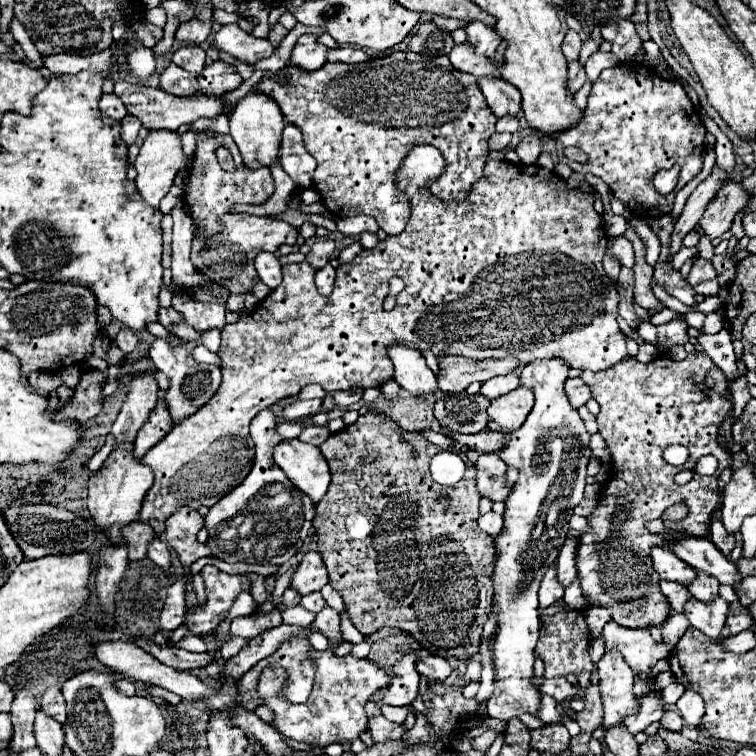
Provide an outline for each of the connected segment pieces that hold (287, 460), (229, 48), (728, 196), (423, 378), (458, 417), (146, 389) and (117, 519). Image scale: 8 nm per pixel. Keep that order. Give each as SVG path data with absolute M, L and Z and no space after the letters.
M286 439L274 449L274 463L308 497L318 503L330 485L330 469L316 445Z
M238 23L224 25L216 35L214 35L214 47L218 51L230 53L232 57L248 63L256 63L260 59L266 59L274 53L274 43L268 39L256 39L244 29L238 27Z
M728 181L716 195L716 199L708 205L706 213L698 221L704 235L710 239L722 237L734 221L734 215L746 207L750 201L750 193L742 187L740 181Z
M392 345L388 357L394 363L394 379L402 389L412 391L416 395L424 395L426 391L436 391L436 375L426 365L420 351L404 345L402 347Z
M468 393L446 395L436 401L434 417L446 431L458 433L478 433L488 425L488 409L490 399Z
M138 373L132 377L122 411L112 425L112 433L116 435L118 445L134 443L136 433L140 431L144 421L148 421L148 413L156 409L158 393L160 385L156 377L152 377L152 373Z
M132 445L128 449L114 449L108 459L102 463L100 471L94 473L88 481L88 513L98 529L110 527L114 523L126 525L132 521L140 521L140 505L144 501L144 493L152 487L152 469L140 465L140 459L132 457Z

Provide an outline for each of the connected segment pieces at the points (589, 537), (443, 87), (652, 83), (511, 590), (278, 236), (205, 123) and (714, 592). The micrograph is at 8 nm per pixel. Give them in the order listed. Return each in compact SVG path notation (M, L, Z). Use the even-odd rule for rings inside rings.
M704 353L688 355L684 361L674 361L664 355L650 363L626 359L606 371L584 371L582 379L592 389L592 397L600 403L600 413L596 417L598 433L612 451L614 477L604 485L596 513L588 517L592 523L590 533L580 537L576 555L578 579L590 603L612 611L612 621L630 629L660 627L666 621L670 603L660 593L660 577L652 569L648 553L652 547L668 547L668 543L662 535L648 533L644 523L662 519L664 511L676 503L686 503L686 519L664 521L666 527L672 531L686 531L694 537L708 535L712 511L720 503L716 481L732 463L732 455L716 441L718 427L732 409L730 401L724 397L726 381L722 371ZM706 375L716 379L712 389L702 383ZM672 443L682 443L690 451L688 461L680 467L668 465L662 457L662 451ZM704 455L714 455L718 459L716 473L710 477L694 475L690 483L676 485L674 475L682 469L694 471L696 461ZM606 537L612 541L598 541Z
M396 51L388 57L354 65L326 63L314 73L304 73L304 69L296 69L296 65L286 65L274 75L282 81L266 77L256 85L256 91L272 97L280 105L286 121L302 131L308 153L318 161L314 189L320 193L324 205L340 219L370 215L388 235L400 235L410 219L410 201L396 187L396 173L402 159L416 147L416 143L436 145L446 161L446 171L438 179L426 183L426 187L442 201L466 199L472 183L484 169L490 153L488 139L494 133L498 117L488 109L476 77L452 69L446 55L428 59L412 51Z
M636 63L604 69L590 91L580 125L556 137L560 163L566 163L572 171L600 177L638 217L658 217L672 211L676 193L702 169L706 135L706 129L682 85L666 81L650 71L654 69ZM568 145L580 147L588 153L590 161L580 165L566 159L564 149ZM672 165L682 167L680 181L674 191L660 195L652 185L652 179L660 169L670 169Z
M560 357L536 359L522 367L520 383L534 391L536 403L524 425L510 433L506 447L496 453L506 465L520 469L516 487L506 501L504 529L496 535L498 555L492 573L494 607L500 611L498 635L494 641L496 689L486 705L486 713L502 721L510 721L522 713L536 715L538 711L540 691L532 685L534 647L540 637L538 587L568 537L568 521L574 515L574 507L584 499L586 467L592 457L588 445L590 433L564 393L568 369L570 367Z
M226 213L222 217L224 229L218 235L202 237L194 233L192 241L192 265L202 271L206 277L216 281L224 267L228 267L228 291L234 295L252 293L262 301L268 297L270 289L262 285L262 281L254 275L254 259L260 251L278 251L280 245L296 245L296 229L284 221L276 221L272 217L254 217L254 215L238 215L238 213Z
M218 115L216 119L198 119L196 123L192 123L192 129L196 131L196 133L200 133L200 131L208 131L208 129L212 129L212 131L216 131L216 133L228 133L230 131L230 127L228 127L228 117L222 117L222 115Z
M696 571L696 579L692 583L688 583L688 591L700 599L700 601L714 601L718 597L718 587L720 583L714 577L708 577L708 573L700 573Z

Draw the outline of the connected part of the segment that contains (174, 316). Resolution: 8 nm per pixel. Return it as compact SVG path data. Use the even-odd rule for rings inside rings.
M160 307L160 317L158 317L158 321L160 321L164 327L170 327L170 325L174 325L174 323L180 323L182 317L180 317L180 313L174 311L172 307L170 307L170 309Z

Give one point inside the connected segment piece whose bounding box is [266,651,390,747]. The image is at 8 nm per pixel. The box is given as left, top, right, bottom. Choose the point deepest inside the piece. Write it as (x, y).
(334, 713)

